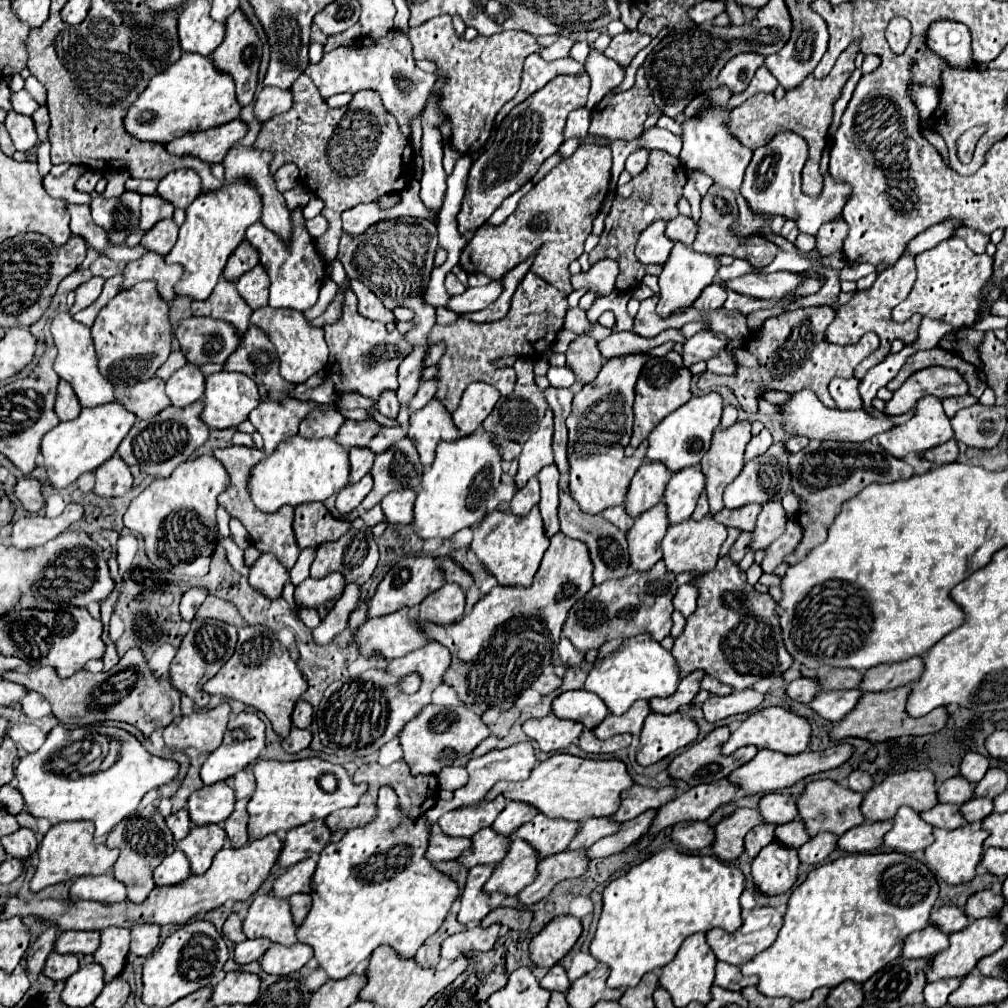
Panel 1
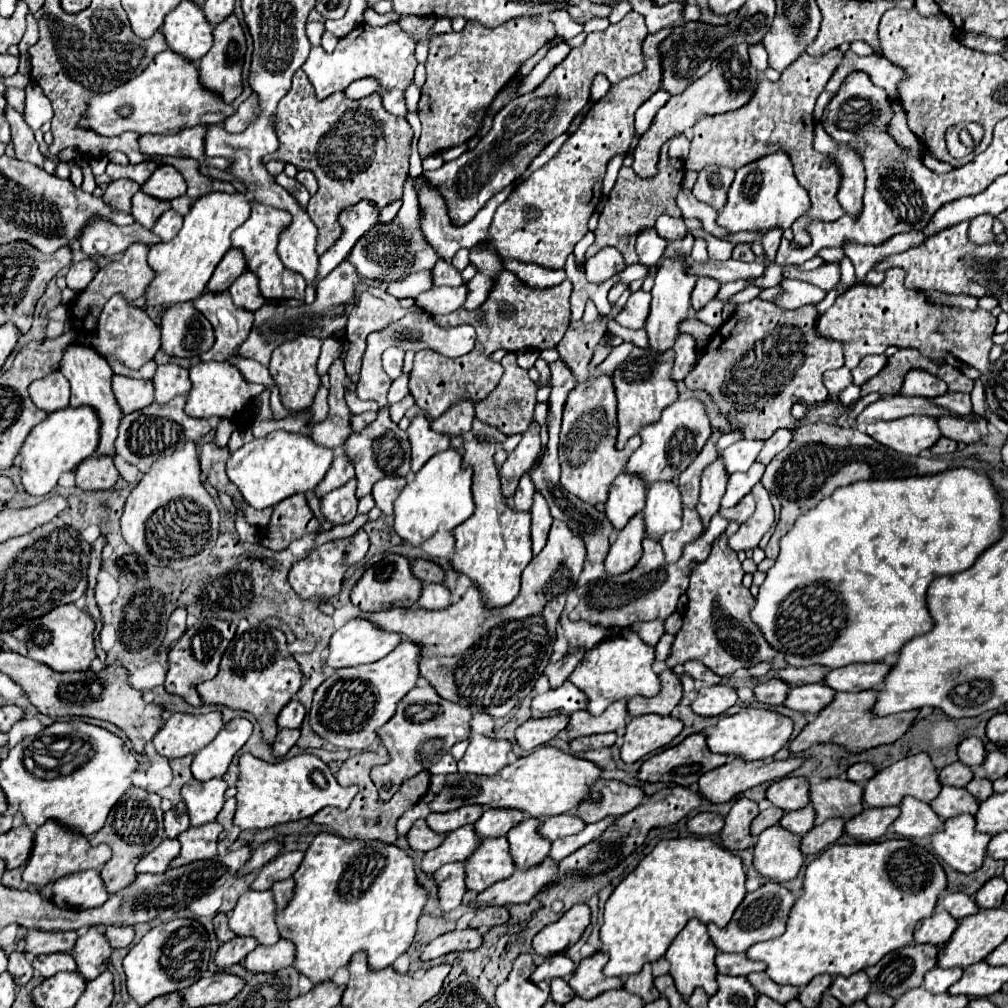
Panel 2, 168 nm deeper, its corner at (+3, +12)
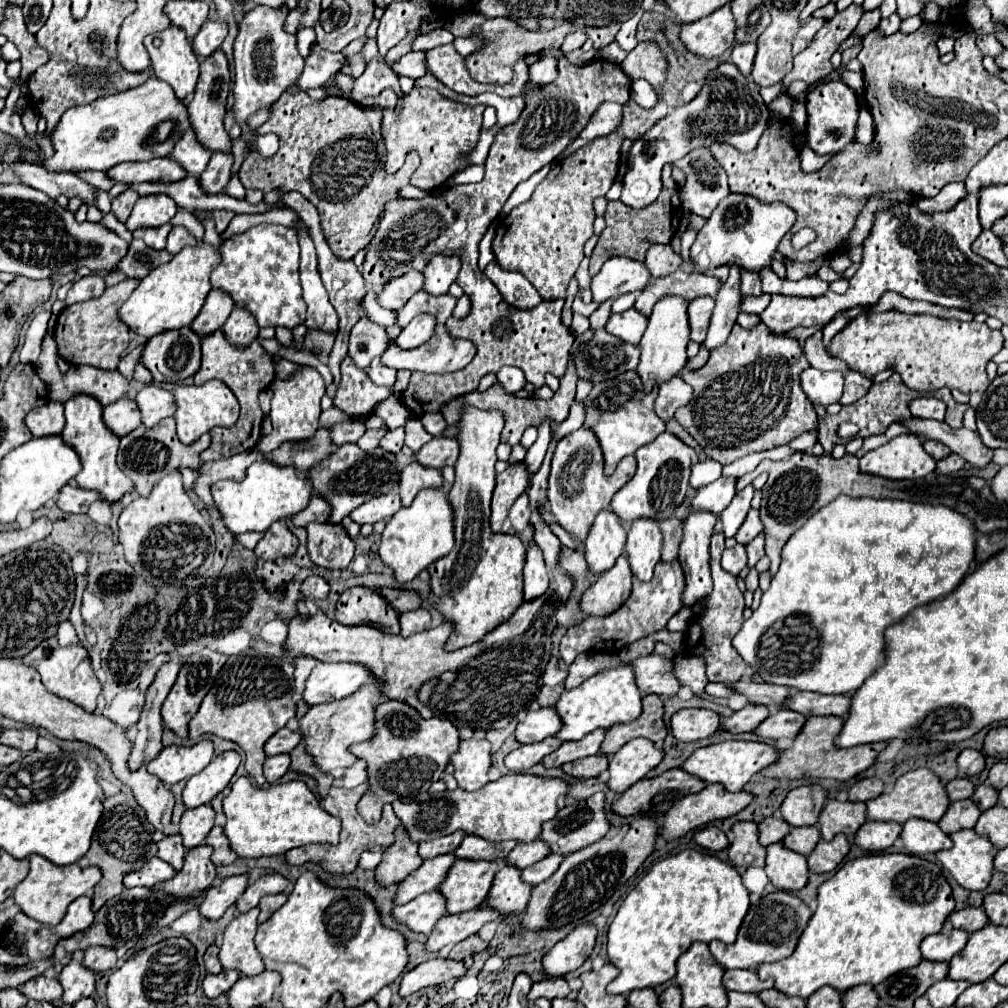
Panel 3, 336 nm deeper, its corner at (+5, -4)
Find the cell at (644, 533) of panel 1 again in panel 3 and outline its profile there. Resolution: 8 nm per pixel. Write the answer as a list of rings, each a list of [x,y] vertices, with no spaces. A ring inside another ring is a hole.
[[[622,554],[616,564],[608,570],[596,576],[594,584],[584,592],[580,606],[584,614],[608,614],[630,596],[630,580],[632,570],[628,562],[628,554]]]

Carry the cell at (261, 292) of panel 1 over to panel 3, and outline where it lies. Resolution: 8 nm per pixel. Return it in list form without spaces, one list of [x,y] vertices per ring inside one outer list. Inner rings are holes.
[[[236,306],[226,324],[222,326],[222,330],[226,332],[226,338],[232,342],[232,344],[238,344],[238,346],[248,346],[256,336],[258,336],[258,326],[256,326],[256,320],[254,316],[246,310],[246,308],[240,308]]]

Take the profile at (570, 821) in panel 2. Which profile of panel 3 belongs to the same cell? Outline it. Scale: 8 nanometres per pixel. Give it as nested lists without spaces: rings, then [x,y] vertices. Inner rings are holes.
[[[534,840],[534,842],[518,842],[516,848],[508,854],[508,860],[510,864],[518,866],[518,868],[528,868],[532,864],[536,864],[538,860],[546,858],[550,854],[550,846],[544,842],[544,840]]]

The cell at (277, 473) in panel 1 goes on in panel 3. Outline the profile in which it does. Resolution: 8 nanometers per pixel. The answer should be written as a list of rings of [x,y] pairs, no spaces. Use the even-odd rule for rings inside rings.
[[[258,454],[258,458],[248,466],[244,480],[218,480],[212,486],[212,498],[230,532],[264,532],[272,522],[290,518],[308,506],[312,498],[312,480],[298,474],[294,466],[278,466]]]

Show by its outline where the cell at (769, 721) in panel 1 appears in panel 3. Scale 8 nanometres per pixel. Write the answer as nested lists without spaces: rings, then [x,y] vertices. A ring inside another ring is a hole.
[[[728,740],[728,742],[718,742],[718,744],[710,744],[710,746],[694,750],[694,754],[684,762],[682,768],[708,784],[720,782],[724,784],[726,790],[738,792],[744,788],[744,784],[750,780],[754,772],[768,768],[776,760],[778,760],[778,752],[770,744],[752,742],[752,740]]]

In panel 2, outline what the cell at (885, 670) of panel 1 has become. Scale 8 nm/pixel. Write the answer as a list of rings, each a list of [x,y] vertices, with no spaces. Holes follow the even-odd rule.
[[[850,664],[846,668],[830,670],[828,676],[822,680],[828,688],[836,692],[862,692],[874,690],[882,684],[884,676],[888,674],[890,666],[886,664]]]

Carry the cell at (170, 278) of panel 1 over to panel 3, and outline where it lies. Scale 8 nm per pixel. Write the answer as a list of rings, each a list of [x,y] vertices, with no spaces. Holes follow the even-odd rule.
[[[126,278],[126,280],[106,288],[100,298],[92,298],[88,302],[72,304],[72,306],[64,308],[64,312],[56,320],[54,340],[58,344],[60,356],[68,364],[76,364],[76,366],[88,364],[88,366],[96,366],[96,368],[104,368],[104,370],[116,370],[120,356],[128,346],[128,328],[120,320],[118,310],[128,300],[128,296],[132,294],[132,290],[138,284],[140,284],[140,280]]]

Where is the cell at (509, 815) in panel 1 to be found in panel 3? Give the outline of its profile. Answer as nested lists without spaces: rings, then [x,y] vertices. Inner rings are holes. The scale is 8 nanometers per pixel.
[[[470,834],[462,840],[462,844],[458,846],[458,850],[454,854],[458,858],[468,858],[468,860],[480,860],[480,858],[482,860],[504,860],[516,844],[518,844],[516,840],[494,844],[494,842],[480,838],[480,836]]]

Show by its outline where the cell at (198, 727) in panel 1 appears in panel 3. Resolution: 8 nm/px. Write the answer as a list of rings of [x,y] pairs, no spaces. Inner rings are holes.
[[[200,740],[194,746],[164,746],[162,752],[146,764],[148,772],[158,776],[166,786],[188,780],[198,774],[214,756],[210,740]]]

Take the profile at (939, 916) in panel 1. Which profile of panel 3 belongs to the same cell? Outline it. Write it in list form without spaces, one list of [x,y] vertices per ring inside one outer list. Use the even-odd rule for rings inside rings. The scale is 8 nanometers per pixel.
[[[964,908],[964,910],[956,910],[948,916],[948,922],[958,928],[964,930],[968,934],[984,928],[988,924],[988,916],[982,908]]]

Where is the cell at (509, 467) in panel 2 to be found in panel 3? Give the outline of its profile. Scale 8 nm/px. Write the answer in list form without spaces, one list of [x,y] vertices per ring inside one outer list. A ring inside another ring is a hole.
[[[524,462],[510,464],[502,474],[496,476],[496,488],[492,496],[492,516],[490,516],[490,526],[494,532],[502,530],[502,524],[512,504],[528,488],[528,484],[530,484],[530,470]]]

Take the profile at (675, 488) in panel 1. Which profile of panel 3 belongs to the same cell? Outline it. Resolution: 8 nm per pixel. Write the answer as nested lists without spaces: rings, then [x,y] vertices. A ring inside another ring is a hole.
[[[640,518],[632,522],[624,550],[628,554],[632,572],[640,580],[648,582],[652,578],[654,566],[660,562],[662,542],[664,542],[664,534],[660,530],[660,520]]]

